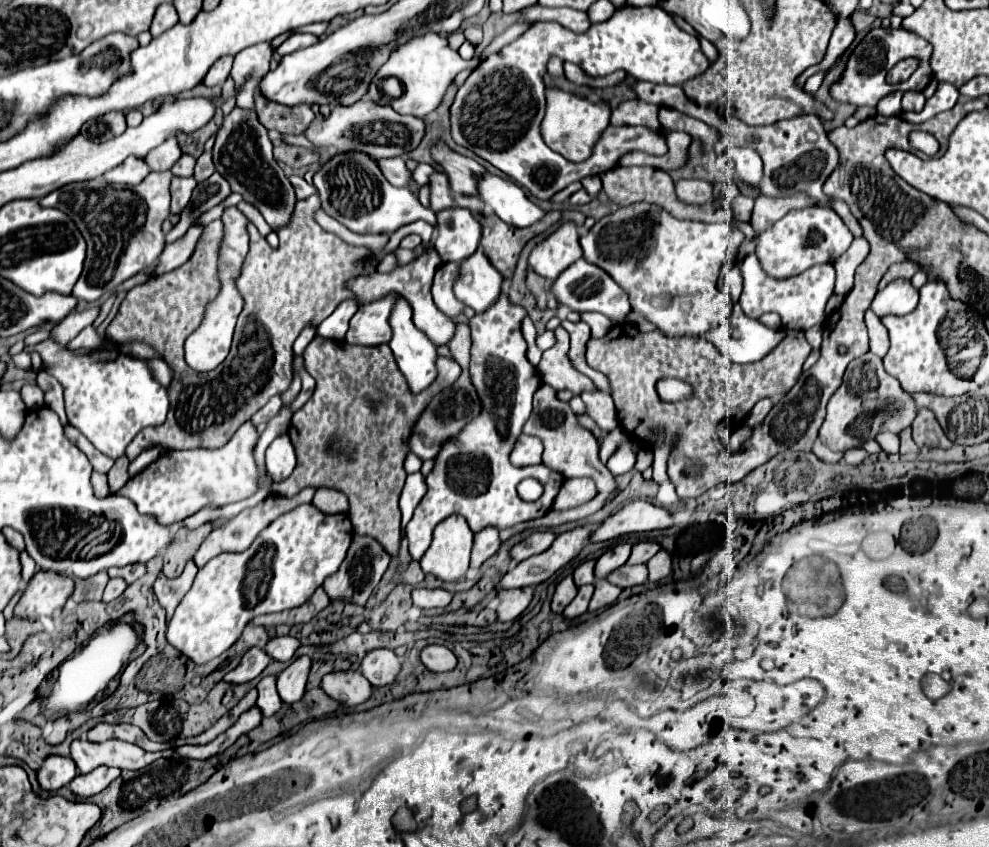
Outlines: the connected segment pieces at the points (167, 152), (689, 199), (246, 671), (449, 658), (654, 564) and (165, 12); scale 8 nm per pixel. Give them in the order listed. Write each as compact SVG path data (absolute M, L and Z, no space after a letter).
M170 138L164 144L160 144L158 150L152 150L146 156L146 164L150 166L152 172L164 172L164 170L170 170L178 162L180 156L182 156L182 152L178 148L178 142L174 138Z
M680 180L676 184L676 194L684 204L704 206L714 202L714 186L704 180Z
M250 648L242 656L242 662L238 664L238 668L232 670L232 672L228 672L224 676L224 680L230 682L230 684L246 684L246 682L258 678L262 674L262 670L268 666L268 662L270 662L270 656L264 650Z
M426 646L420 654L430 672L450 672L456 668L456 656L446 646Z
M660 550L646 566L648 566L648 572L650 572L650 576L648 576L650 582L660 582L662 578L672 574L672 558L666 550Z
M162 4L158 6L152 26L150 26L150 34L156 38L160 34L164 34L166 30L170 30L174 24L178 24L178 12L174 8L174 4Z

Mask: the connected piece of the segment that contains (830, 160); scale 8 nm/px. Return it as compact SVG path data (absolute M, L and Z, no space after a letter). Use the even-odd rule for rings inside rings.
M800 114L794 118L786 118L768 126L746 126L744 122L724 120L720 124L724 138L718 146L722 148L742 148L752 146L764 162L764 182L762 192L772 198L790 196L790 192L804 192L814 200L824 202L826 194L822 192L822 184L832 174L838 164L838 150L830 144L822 122L814 114Z

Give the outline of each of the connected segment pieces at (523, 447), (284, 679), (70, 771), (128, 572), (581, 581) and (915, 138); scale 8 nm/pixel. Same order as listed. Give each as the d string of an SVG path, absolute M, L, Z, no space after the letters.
M522 434L510 454L510 460L514 466L534 466L542 462L542 452L544 452L544 446L540 438Z
M302 656L278 676L278 694L284 704L294 704L304 696L310 664L310 658Z
M50 756L44 760L44 764L38 772L38 782L40 782L42 790L56 792L62 786L68 786L76 776L78 776L78 768L72 758Z
M130 564L130 566L122 566L122 568L110 568L108 574L110 574L110 578L124 578L130 584L146 574L146 566L144 564Z
M592 560L580 564L580 566L574 570L574 582L576 582L576 586L594 584L594 562L592 562Z
M916 130L914 134L910 134L910 146L928 154L928 156L938 154L938 150L940 150L940 144L938 144L936 136L930 134L930 132L922 132L922 130Z

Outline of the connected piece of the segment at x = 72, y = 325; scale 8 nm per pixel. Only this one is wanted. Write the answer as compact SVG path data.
M90 308L90 310L84 310L84 312L72 312L50 332L50 336L60 346L66 346L66 342L72 340L82 328L90 326L96 320L96 316L98 316L98 308Z

